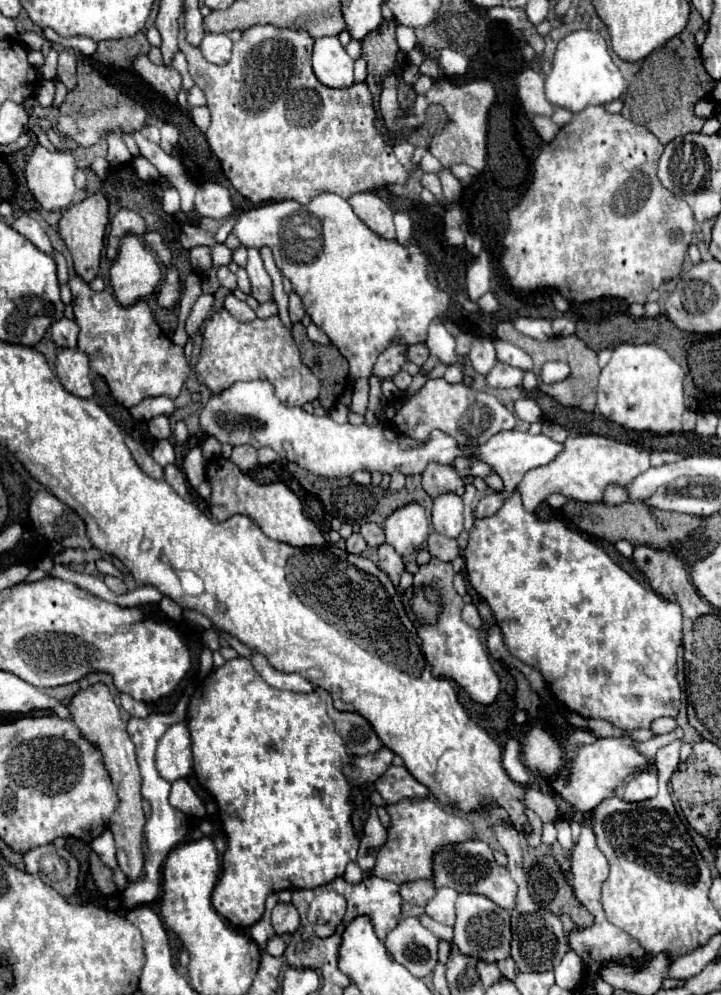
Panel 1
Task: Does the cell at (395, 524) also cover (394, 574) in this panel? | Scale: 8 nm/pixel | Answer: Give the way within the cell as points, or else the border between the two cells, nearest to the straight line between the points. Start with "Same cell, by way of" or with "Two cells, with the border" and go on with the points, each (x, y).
Two cells, with the border (386, 543), (389, 543), (391, 546), (393, 546), (393, 548), (397, 551), (397, 554), (399, 554), (399, 556), (402, 556), (405, 560)

